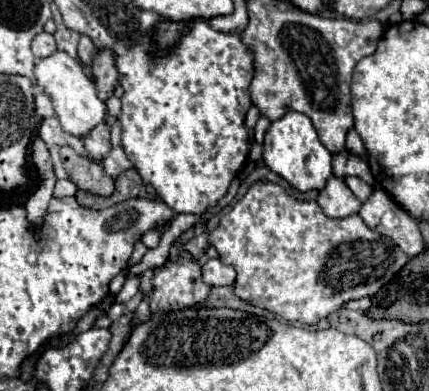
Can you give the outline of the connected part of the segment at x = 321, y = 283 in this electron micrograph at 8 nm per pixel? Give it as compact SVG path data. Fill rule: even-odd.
M261 181L255 183L255 185L251 185L249 191L245 193L245 197L243 197L241 201L237 201L235 207L221 219L219 227L209 235L209 241L211 241L211 245L217 249L219 259L221 259L223 263L231 265L231 267L237 271L235 293L237 293L241 299L245 299L245 301L251 303L251 305L265 307L265 309L277 313L277 315L283 317L283 319L303 321L303 323L309 323L309 325L311 325L311 323L317 323L319 319L323 319L325 315L329 315L329 313L333 313L333 311L341 309L341 305L343 305L345 301L349 301L349 299L361 299L361 297L365 297L365 295L375 295L375 293L377 293L383 285L387 285L387 283L401 271L401 267L407 263L407 255L405 255L389 237L385 237L385 235L369 229L359 215L349 215L349 219L329 219L329 217L321 211L321 207L317 207L315 201L297 201L297 199L293 199L291 195L287 195L283 187L279 187L279 185L275 185L275 183L261 183Z

